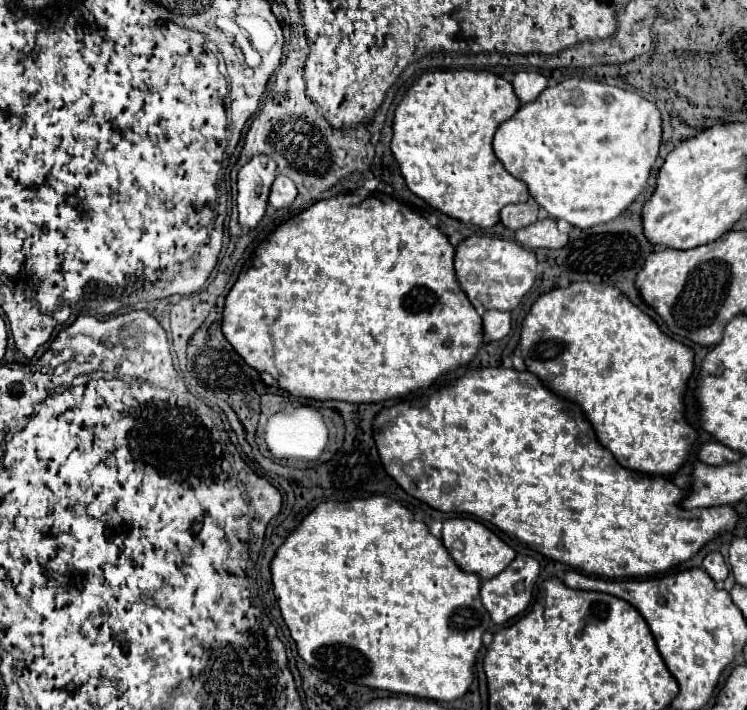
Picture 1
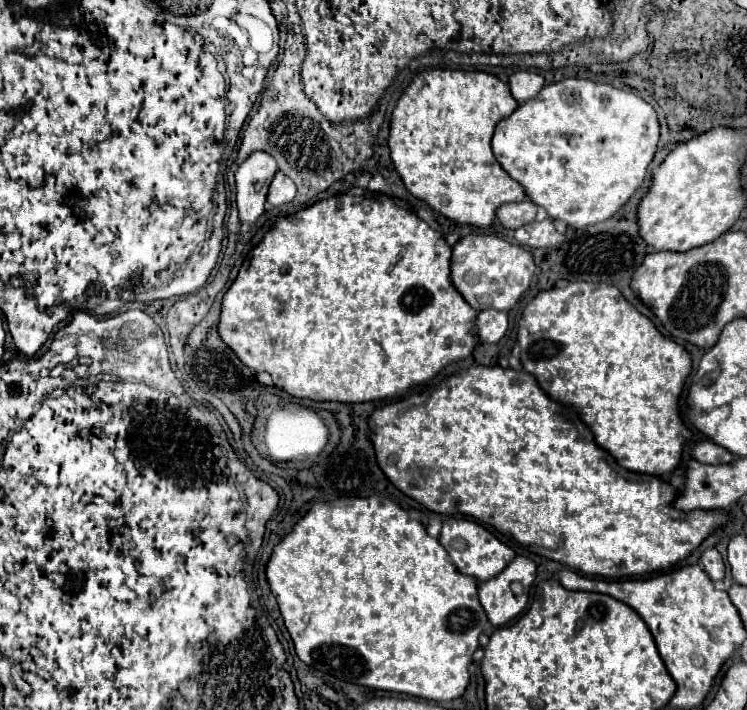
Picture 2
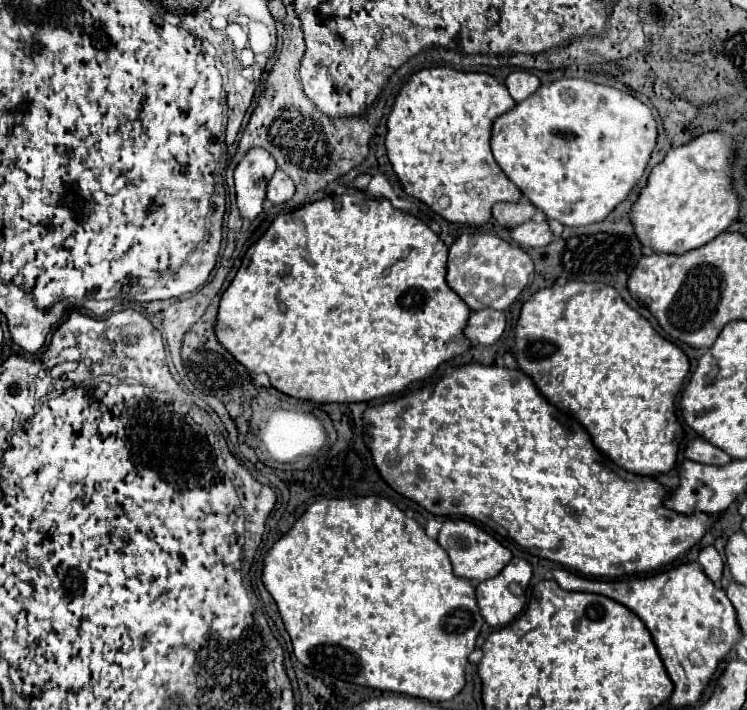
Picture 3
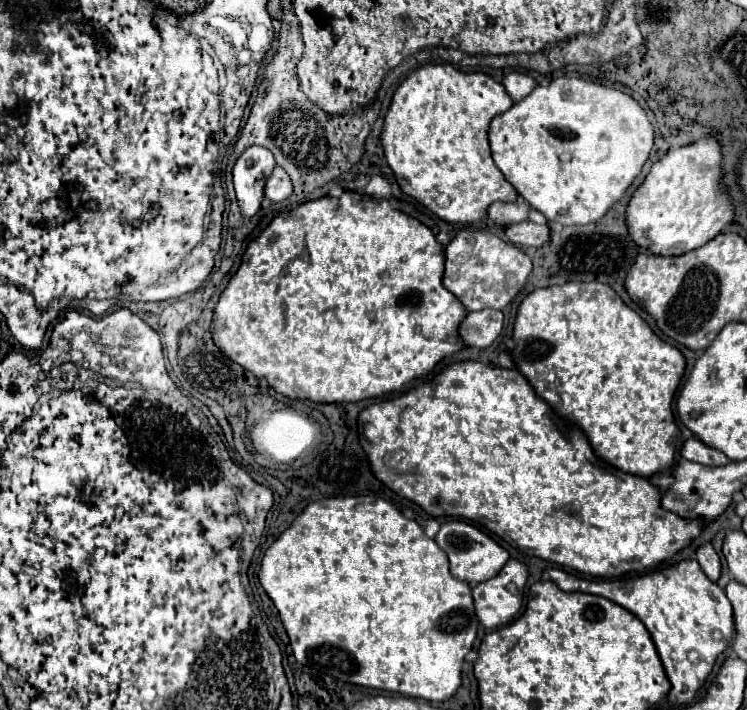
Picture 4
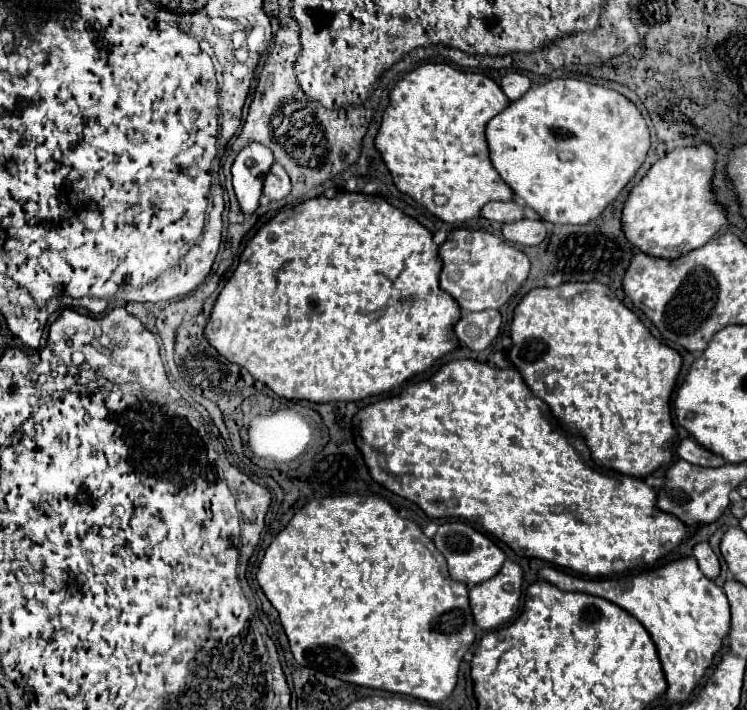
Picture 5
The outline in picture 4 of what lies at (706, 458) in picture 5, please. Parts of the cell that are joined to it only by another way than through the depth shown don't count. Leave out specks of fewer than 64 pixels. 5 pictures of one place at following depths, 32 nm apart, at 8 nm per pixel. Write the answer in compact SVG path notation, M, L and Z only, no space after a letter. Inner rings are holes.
M688 438L680 452L690 462L698 462L698 464L706 464L706 466L724 466L724 464L728 464L728 458L722 456L722 452L716 452L716 448L708 448L708 444L704 444L696 438Z

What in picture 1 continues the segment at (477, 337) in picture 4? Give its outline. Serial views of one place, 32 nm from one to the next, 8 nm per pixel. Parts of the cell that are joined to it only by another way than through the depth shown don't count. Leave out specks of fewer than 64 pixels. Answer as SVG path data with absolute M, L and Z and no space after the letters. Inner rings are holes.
M488 310L484 316L484 336L486 340L500 340L512 328L512 314L500 310Z

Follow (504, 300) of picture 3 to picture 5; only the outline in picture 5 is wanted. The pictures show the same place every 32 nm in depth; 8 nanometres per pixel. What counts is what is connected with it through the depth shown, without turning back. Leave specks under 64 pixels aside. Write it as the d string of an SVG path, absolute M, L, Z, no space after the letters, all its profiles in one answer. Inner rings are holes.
M456 230L440 246L440 258L444 262L440 288L452 294L466 312L502 308L520 290L530 272L530 260L522 250L484 230Z

